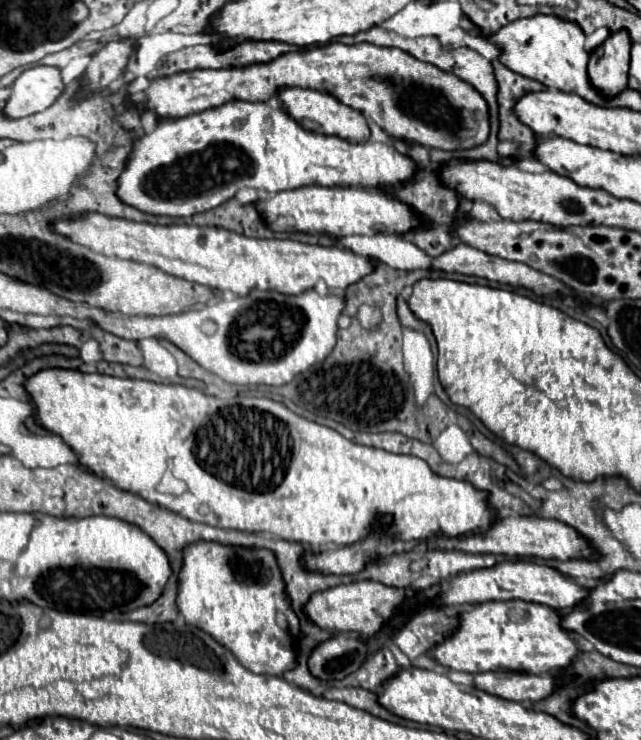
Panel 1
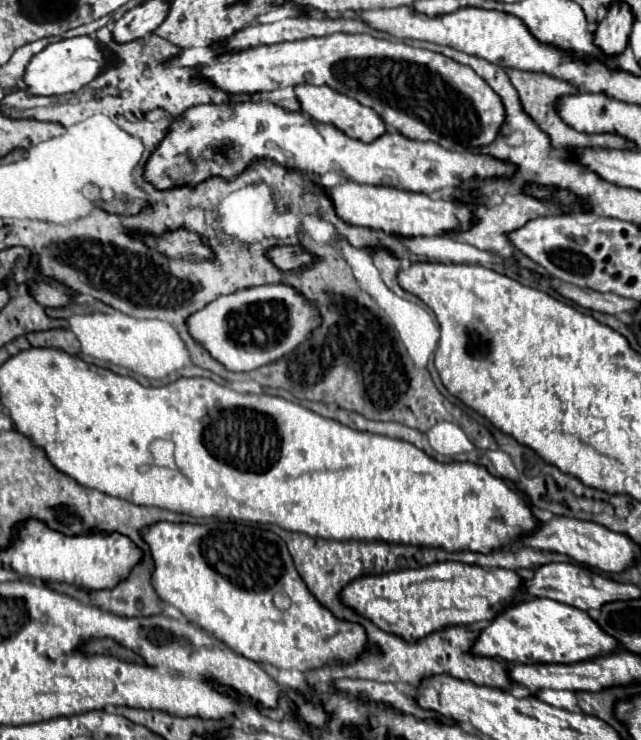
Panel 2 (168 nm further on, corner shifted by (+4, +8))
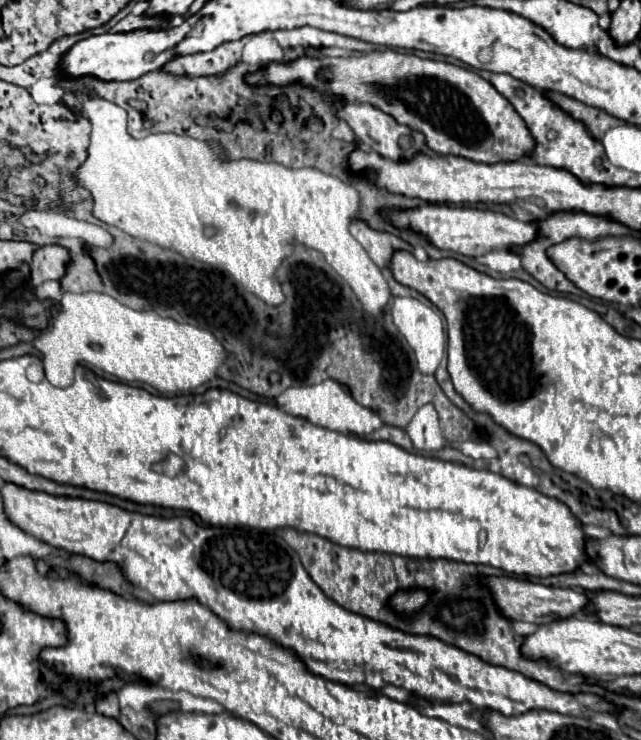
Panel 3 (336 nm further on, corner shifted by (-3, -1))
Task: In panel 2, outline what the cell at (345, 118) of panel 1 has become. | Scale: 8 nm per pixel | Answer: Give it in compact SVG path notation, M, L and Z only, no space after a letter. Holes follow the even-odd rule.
M298 85L296 87L296 97L300 99L300 105L302 105L302 111L308 113L312 119L320 121L320 123L332 123L336 125L340 131L344 131L348 137L354 137L354 139L360 139L364 143L372 143L374 139L378 139L380 135L386 133L386 125L384 121L380 119L380 115L358 103L356 99L350 99L348 95L342 95L326 85L322 87L316 87L316 85Z

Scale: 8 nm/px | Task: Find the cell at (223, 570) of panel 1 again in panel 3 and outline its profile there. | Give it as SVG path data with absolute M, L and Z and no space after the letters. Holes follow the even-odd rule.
M5 484L1 488L1 496L5 500L5 512L9 520L19 526L23 532L47 542L53 548L67 550L71 554L85 554L95 560L113 560L121 564L125 576L133 582L133 586L145 590L145 602L177 602L195 598L199 604L207 606L215 616L219 616L231 630L259 634L265 636L283 648L291 650L311 674L323 676L327 680L339 684L367 684L375 690L381 690L387 684L405 688L409 692L417 692L423 698L433 702L471 702L477 710L497 710L505 716L523 714L533 708L553 710L561 714L587 716L593 712L609 712L611 704L603 702L593 694L561 694L555 692L531 678L525 678L519 672L491 666L479 660L473 654L463 652L457 646L445 644L431 636L411 636L399 630L393 630L385 624L377 624L375 620L365 620L365 616L357 616L353 612L345 612L339 604L329 600L317 584L305 572L299 556L289 544L275 532L249 530L249 528L213 528L199 526L187 516L179 518L155 518L141 516L137 512L125 512L117 506L93 502L93 500L73 500L63 496L49 496L45 492L33 492L25 488L17 488L15 484Z

